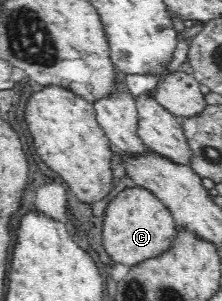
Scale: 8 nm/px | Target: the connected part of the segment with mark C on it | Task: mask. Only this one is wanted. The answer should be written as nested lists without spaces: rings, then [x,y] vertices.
[[[131,184],[108,202],[102,225],[102,240],[106,252],[114,262],[133,267],[169,249],[177,228],[171,210],[154,193]]]

